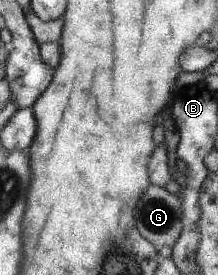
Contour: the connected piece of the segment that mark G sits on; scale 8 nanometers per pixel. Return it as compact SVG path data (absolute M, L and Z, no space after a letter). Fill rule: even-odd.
M149 184L135 202L133 210L137 232L161 248L173 244L181 234L181 200L166 189Z

